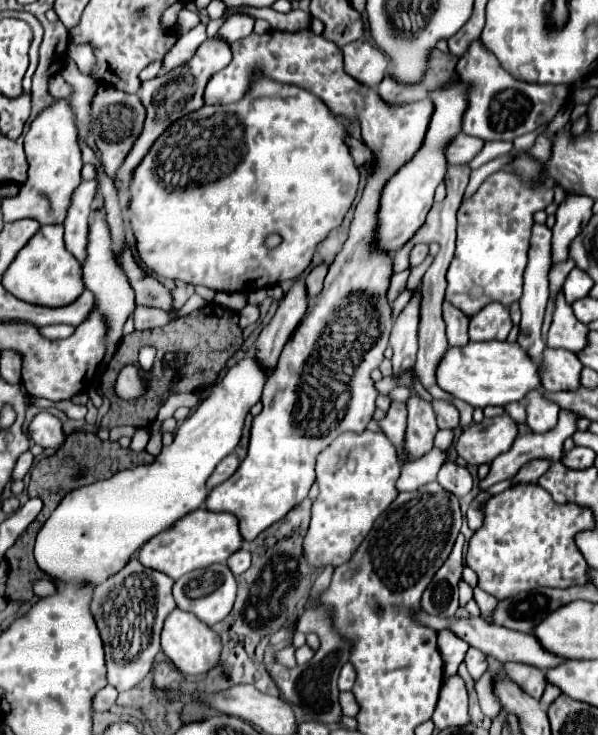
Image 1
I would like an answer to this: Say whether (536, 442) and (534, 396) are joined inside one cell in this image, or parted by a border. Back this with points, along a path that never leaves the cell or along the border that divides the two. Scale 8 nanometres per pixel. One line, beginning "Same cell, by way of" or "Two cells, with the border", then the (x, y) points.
Two cells, with the border (531, 432), (547, 433), (547, 431), (553, 429), (553, 427), (558, 423), (560, 410)

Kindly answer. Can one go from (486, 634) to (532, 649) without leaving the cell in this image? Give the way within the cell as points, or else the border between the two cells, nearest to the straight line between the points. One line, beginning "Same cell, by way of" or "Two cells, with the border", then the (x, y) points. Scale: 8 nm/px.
Same cell, by way of (509, 637)

